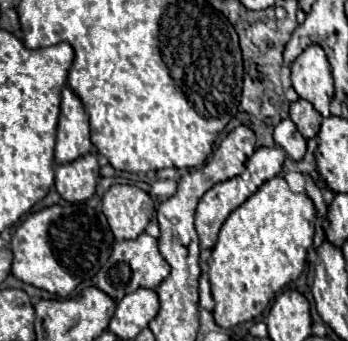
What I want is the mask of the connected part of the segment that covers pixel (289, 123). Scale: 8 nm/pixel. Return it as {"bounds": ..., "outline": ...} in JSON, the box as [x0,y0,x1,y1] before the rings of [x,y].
{"bounds":[274,119,306,161],"outline":[[[282,119],[276,127],[274,127],[274,141],[276,145],[280,145],[288,157],[292,157],[294,161],[300,161],[306,153],[306,139],[302,137],[302,133],[298,131],[298,127],[294,125],[292,119]]]}

